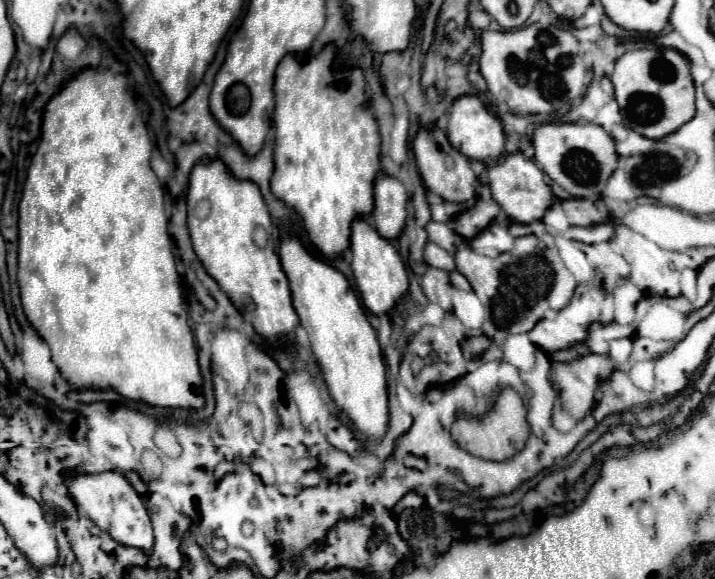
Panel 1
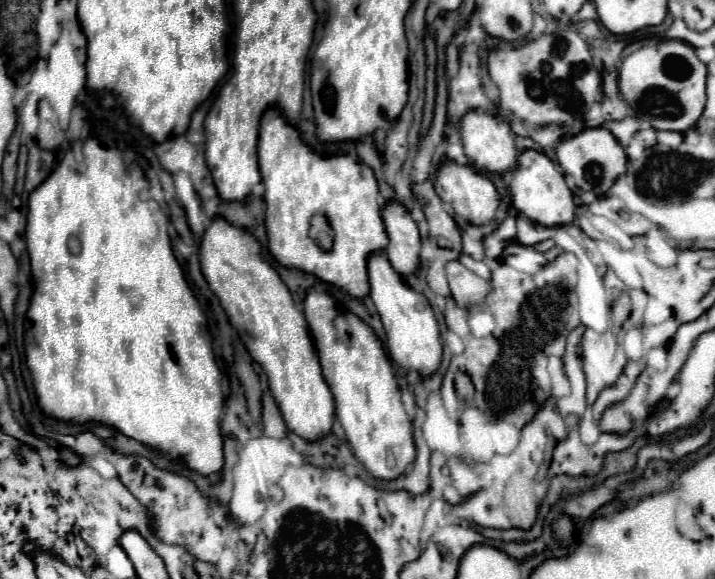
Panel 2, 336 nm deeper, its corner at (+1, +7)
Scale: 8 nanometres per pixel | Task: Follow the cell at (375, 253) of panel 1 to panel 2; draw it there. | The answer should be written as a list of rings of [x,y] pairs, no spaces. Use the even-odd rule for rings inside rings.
[[[383,252],[371,254],[367,268],[371,284],[369,296],[381,316],[391,360],[403,370],[415,370],[423,376],[435,372],[441,362],[443,348],[439,342],[439,326],[427,298],[409,284],[403,284],[403,278],[391,268],[391,262],[385,258]]]

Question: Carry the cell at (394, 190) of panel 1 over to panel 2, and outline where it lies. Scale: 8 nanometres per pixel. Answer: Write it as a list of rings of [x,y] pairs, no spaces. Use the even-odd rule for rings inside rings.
[[[387,202],[383,208],[383,222],[389,236],[389,244],[385,248],[385,256],[393,264],[393,268],[407,276],[415,272],[419,266],[419,230],[407,208],[399,202]]]

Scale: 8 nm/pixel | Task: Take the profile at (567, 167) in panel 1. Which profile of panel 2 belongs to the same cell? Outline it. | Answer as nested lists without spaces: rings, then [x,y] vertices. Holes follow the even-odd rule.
[[[605,126],[587,128],[575,136],[563,138],[557,144],[555,154],[563,172],[573,176],[577,188],[589,190],[597,196],[603,196],[613,186],[613,182],[625,172],[625,164],[627,164],[627,154],[623,146],[615,140],[615,136]]]

